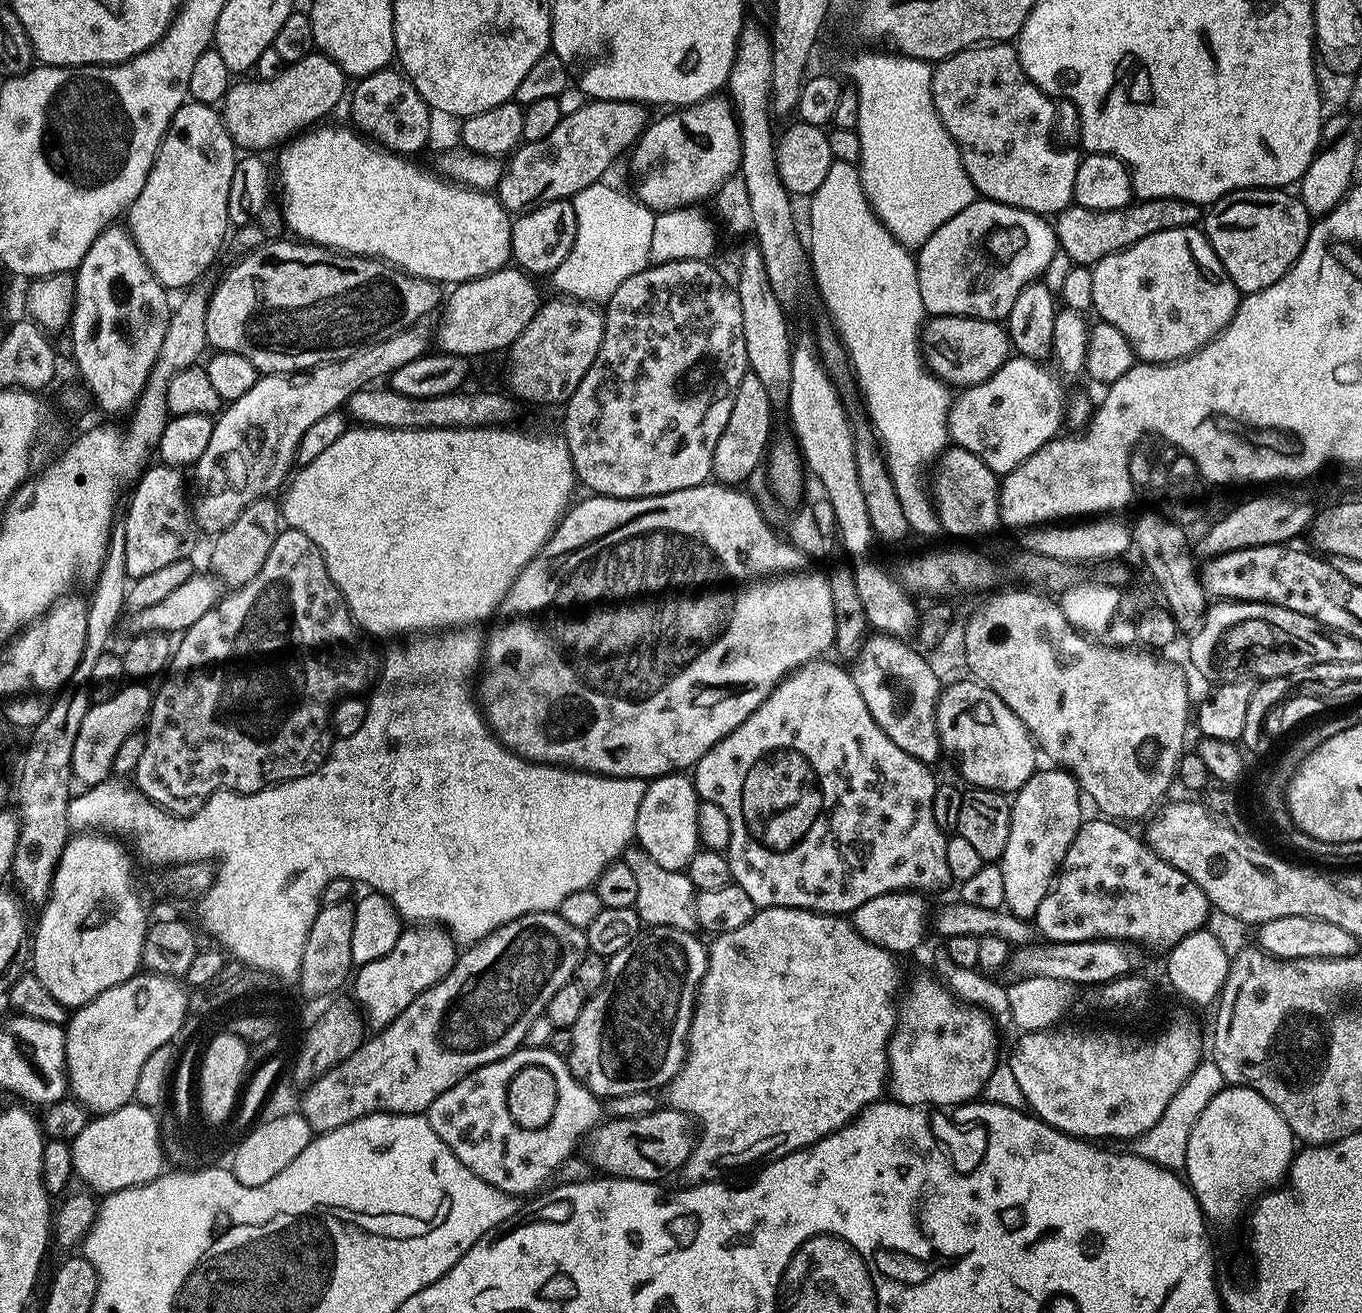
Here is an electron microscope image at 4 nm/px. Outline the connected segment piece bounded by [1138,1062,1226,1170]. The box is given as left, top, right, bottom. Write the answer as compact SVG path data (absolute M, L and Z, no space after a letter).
M1202 1062L1180 1087L1178 1094L1170 1098L1170 1106L1162 1110L1162 1118L1158 1118L1158 1122L1154 1122L1150 1130L1138 1137L1138 1155L1163 1168L1183 1169L1186 1162L1186 1146L1190 1146L1190 1130L1194 1130L1194 1122L1198 1122L1202 1110L1206 1110L1208 1103L1225 1087L1226 1081L1219 1066L1215 1062Z

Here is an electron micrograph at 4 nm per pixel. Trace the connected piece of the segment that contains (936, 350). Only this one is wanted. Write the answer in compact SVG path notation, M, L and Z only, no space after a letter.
M933 315L929 320L932 321L930 321L929 324L926 324L926 330L928 326L928 332L930 335L932 335L932 345L930 345L928 348L928 364L933 369L930 367L928 368L931 369L931 371L935 373L935 375L939 377L939 379L943 381L945 385L953 386L952 384L960 384L959 386L967 386L969 384L980 384L986 378L990 378L991 376L993 376L994 373L997 372L997 370L1000 369L1001 366L1003 366L1004 361L1009 359L1010 341L1008 338L1008 333L1007 331L1005 331L1003 327L1001 327L999 323L997 323L997 321L978 320L976 319L975 316L940 316L940 315Z

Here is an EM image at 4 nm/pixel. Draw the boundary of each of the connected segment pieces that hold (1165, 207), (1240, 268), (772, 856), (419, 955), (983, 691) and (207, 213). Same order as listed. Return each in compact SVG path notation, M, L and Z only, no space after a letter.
M1140 200L1126 208L1114 210L1090 210L1079 206L1061 209L1054 220L1056 244L1072 259L1076 266L1095 266L1099 260L1120 252L1131 244L1137 244L1152 232L1171 228L1191 228L1201 219L1199 204L1185 204L1179 200Z
M1238 188L1211 205L1203 217L1202 231L1208 237L1214 254L1218 254L1225 277L1233 280L1241 293L1257 292L1266 286L1274 286L1278 278L1293 268L1306 246L1310 213L1299 198L1288 192L1291 191L1278 188Z
M817 658L810 660L806 664L792 669L787 675L779 681L778 684L769 692L768 696L761 702L761 705L754 710L754 714L750 714L750 718L746 718L746 722L742 722L728 736L722 737L715 746L713 746L699 762L694 765L694 783L696 786L696 794L700 800L709 800L714 802L714 806L719 806L726 814L727 821L730 822L730 840L726 849L726 857L731 872L731 879L742 890L746 890L746 894L750 894L750 898L756 903L757 909L761 908L801 908L807 912L823 912L825 914L851 914L858 906L862 906L862 902L870 902L870 898L878 898L887 892L903 892L905 890L921 890L920 888L940 888L944 883L953 879L950 874L950 866L946 866L946 836L945 833L934 822L934 810L932 803L934 802L934 794L938 783L937 777L932 777L933 769L922 761L916 760L910 754L906 754L906 750L902 750L902 746L898 746L885 732L880 729L878 722L874 722L874 718L870 714L870 710L866 710L866 702L862 702L862 694L858 694L858 686L854 686L852 681L852 673L847 667L844 668L840 664L835 664L832 660L824 660L828 658Z
M408 926L401 931L390 954L359 965L355 973L356 996L368 1010L373 1029L387 1026L406 1010L406 1006L410 1006L410 1002L414 1002L414 998L418 998L418 994L438 983L456 965L457 955L458 944L451 931L440 926Z
M975 679L960 680L941 691L936 701L936 734L940 747L956 759L960 772L974 788L1014 794L1037 771L1038 749L1014 712Z
M185 102L182 107L174 114L174 118L168 127L168 133L164 135L164 139L160 142L160 148L156 151L156 160L152 163L152 169L148 171L146 182L142 186L142 190L138 194L138 198L132 203L132 207L127 209L128 228L132 231L130 236L131 243L135 244L140 259L143 260L145 266L155 277L158 283L164 285L165 289L180 288L187 289L189 286L195 285L200 274L211 264L212 259L216 256L216 251L220 248L220 243L224 240L228 228L230 232L230 221L228 218L228 201L233 199L234 193L230 190L230 178L234 178L234 166L238 159L238 149L232 143L228 132L224 129L224 123L219 111L211 104L198 104L195 102Z

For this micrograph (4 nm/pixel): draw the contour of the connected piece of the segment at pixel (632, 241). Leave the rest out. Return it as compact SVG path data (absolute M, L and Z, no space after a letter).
M597 182L586 186L575 196L571 197L576 211L576 237L572 243L570 254L550 274L550 280L556 283L561 297L571 298L576 302L606 302L634 274L649 267L651 254L651 232L654 214L651 209L644 207L638 200L623 196L605 182Z

